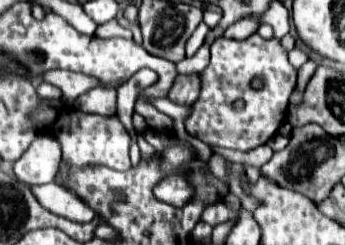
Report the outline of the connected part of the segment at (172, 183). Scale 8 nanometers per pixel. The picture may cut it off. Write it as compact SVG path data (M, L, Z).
M171 176L155 186L155 196L161 202L167 202L167 204L181 208L181 206L185 206L185 202L189 202L193 198L193 190L185 178Z

